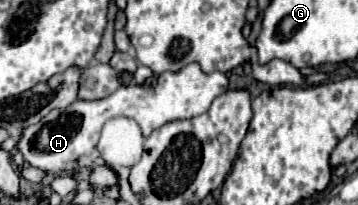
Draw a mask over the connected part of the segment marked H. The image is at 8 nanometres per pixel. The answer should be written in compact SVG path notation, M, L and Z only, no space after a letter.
M188 64L176 72L162 72L158 76L156 86L120 86L114 94L102 100L76 100L64 110L54 110L46 114L38 124L24 128L22 138L18 142L20 152L24 154L26 162L30 166L42 168L48 172L48 176L56 174L68 174L74 170L76 158L92 154L92 150L98 144L102 126L116 116L126 116L138 122L144 136L150 136L152 130L164 126L166 122L180 120L180 118L192 118L202 112L206 112L212 104L212 100L228 90L228 78L224 72L212 72L206 74L198 68L198 64Z

